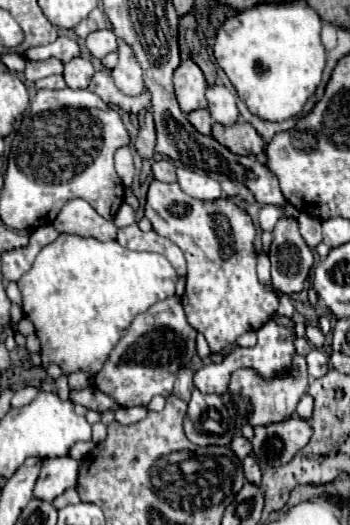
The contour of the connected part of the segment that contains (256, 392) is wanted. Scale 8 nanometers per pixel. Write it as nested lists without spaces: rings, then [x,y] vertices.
[[[293,354],[293,364],[285,370],[277,372],[271,378],[263,378],[261,374],[255,374],[251,368],[235,370],[231,374],[231,382],[227,388],[227,394],[223,394],[223,404],[227,406],[231,418],[237,424],[251,424],[251,426],[263,426],[271,422],[281,422],[289,418],[295,412],[295,406],[299,398],[303,396],[307,388],[307,364],[301,354]]]

